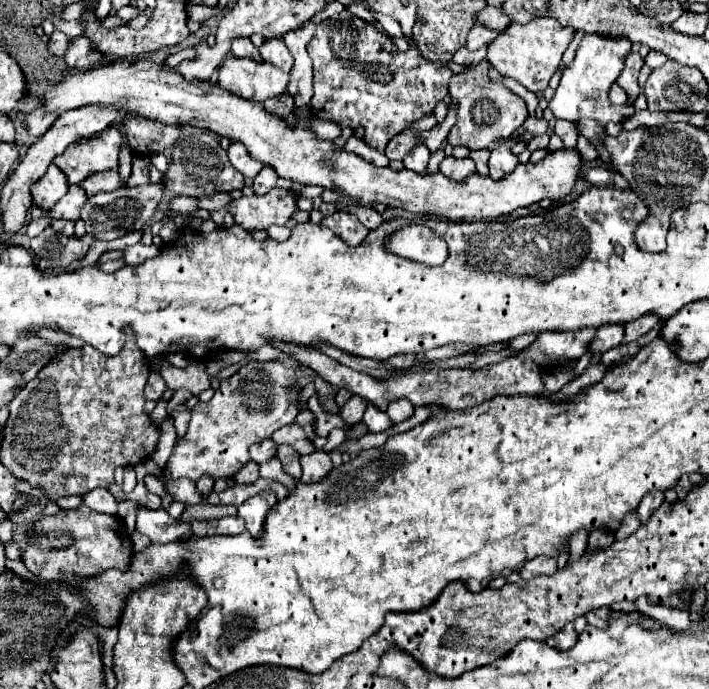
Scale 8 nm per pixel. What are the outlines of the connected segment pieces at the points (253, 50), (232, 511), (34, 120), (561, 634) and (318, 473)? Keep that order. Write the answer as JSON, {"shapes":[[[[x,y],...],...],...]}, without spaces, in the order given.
{"shapes":[[[[241,37],[241,39],[233,41],[233,45],[231,45],[231,55],[233,55],[233,57],[239,57],[239,59],[249,57],[249,59],[253,59],[253,61],[261,61],[261,55],[259,55],[257,47],[255,47],[255,45],[251,43],[251,39],[247,39],[247,37]]],[[[191,505],[179,517],[181,521],[191,523],[193,519],[219,519],[223,515],[237,515],[237,507],[229,505]]],[[[39,107],[39,109],[33,109],[31,113],[27,113],[25,125],[27,125],[27,129],[29,129],[29,133],[33,137],[41,137],[55,119],[57,117],[53,117],[53,113],[49,113],[49,111],[45,111],[45,109]]],[[[567,623],[561,631],[557,631],[553,637],[547,639],[547,645],[549,647],[557,647],[557,649],[571,649],[577,641],[577,633],[575,633],[575,627],[573,623]]],[[[313,451],[309,455],[301,455],[301,467],[303,467],[303,483],[317,483],[321,477],[325,477],[325,473],[329,473],[329,469],[333,467],[329,453],[325,451]]]]}

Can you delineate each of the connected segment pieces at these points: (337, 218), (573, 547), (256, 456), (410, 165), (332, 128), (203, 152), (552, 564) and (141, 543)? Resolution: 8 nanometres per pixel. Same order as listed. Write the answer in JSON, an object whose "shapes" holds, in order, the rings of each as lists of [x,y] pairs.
{"shapes":[[[[335,211],[333,215],[329,217],[323,217],[321,221],[323,227],[331,229],[337,237],[341,237],[347,245],[351,247],[357,247],[361,245],[361,241],[365,241],[367,237],[367,229],[359,223],[359,219],[353,215],[353,213],[347,213],[347,211]]],[[[577,531],[569,541],[569,561],[577,561],[587,547],[587,531]]],[[[265,439],[265,441],[257,443],[257,445],[253,445],[253,449],[249,449],[249,457],[255,463],[265,463],[267,459],[275,457],[275,449],[277,447],[273,447],[273,441],[271,439]]],[[[415,145],[405,157],[403,157],[403,165],[405,169],[411,169],[415,173],[425,173],[425,165],[429,161],[429,149],[425,145]]],[[[311,119],[311,129],[323,137],[323,139],[337,139],[341,135],[341,127],[337,123],[329,123],[329,121],[323,121],[323,119]]],[[[203,131],[203,133],[195,133],[185,137],[183,141],[179,141],[173,147],[173,157],[169,163],[167,173],[163,175],[163,189],[169,195],[189,195],[189,197],[199,197],[203,195],[203,191],[233,191],[233,189],[243,189],[243,177],[241,173],[237,173],[237,169],[233,169],[233,165],[229,165],[227,159],[227,151],[219,145],[219,137]]],[[[537,557],[529,563],[523,565],[521,569],[521,577],[523,579],[533,579],[537,575],[553,575],[557,571],[557,559],[551,557]]],[[[137,529],[129,535],[129,538],[131,539],[131,544],[135,553],[141,551],[141,549],[145,549],[147,545],[151,545],[151,543],[149,543],[149,537],[141,534]]]]}

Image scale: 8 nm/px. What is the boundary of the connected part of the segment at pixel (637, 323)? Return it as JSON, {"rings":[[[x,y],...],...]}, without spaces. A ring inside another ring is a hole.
{"rings":[[[651,313],[649,315],[643,315],[643,317],[639,317],[639,319],[631,321],[631,323],[627,323],[625,325],[625,337],[623,337],[621,343],[637,341],[641,335],[645,335],[647,331],[651,331],[655,323],[659,323],[659,319],[655,315],[651,315]]]}

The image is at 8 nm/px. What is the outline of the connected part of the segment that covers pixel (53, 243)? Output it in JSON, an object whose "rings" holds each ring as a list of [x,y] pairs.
{"rings":[[[47,227],[41,235],[31,239],[31,251],[35,259],[47,259],[51,263],[51,271],[67,273],[73,271],[75,263],[85,257],[91,243],[93,237],[89,235],[85,235],[83,239],[65,237],[63,233]]]}

